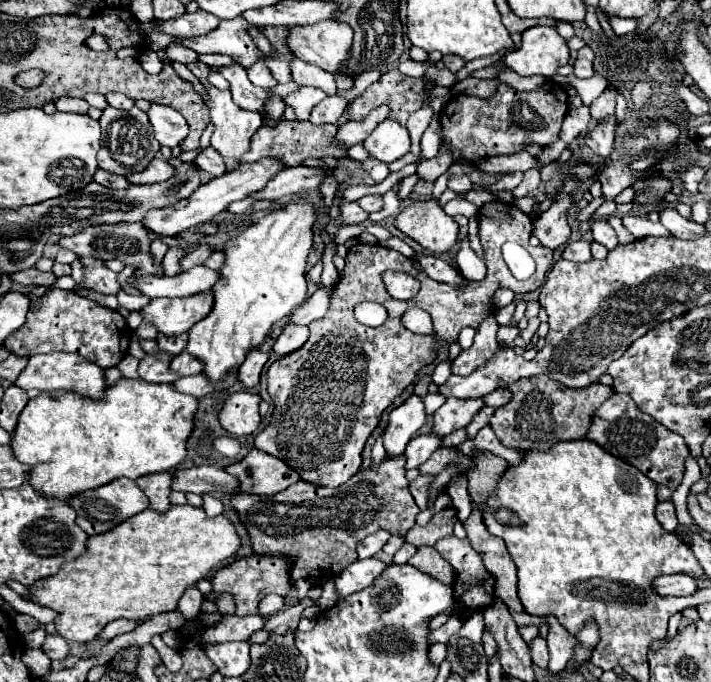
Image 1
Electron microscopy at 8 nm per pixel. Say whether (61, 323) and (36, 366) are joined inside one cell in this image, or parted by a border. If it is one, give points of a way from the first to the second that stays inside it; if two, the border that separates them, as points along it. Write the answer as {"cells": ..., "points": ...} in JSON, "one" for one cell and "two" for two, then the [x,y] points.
{"cells":"two","points":[[28,358],[33,355],[54,352],[76,353],[104,370]]}

